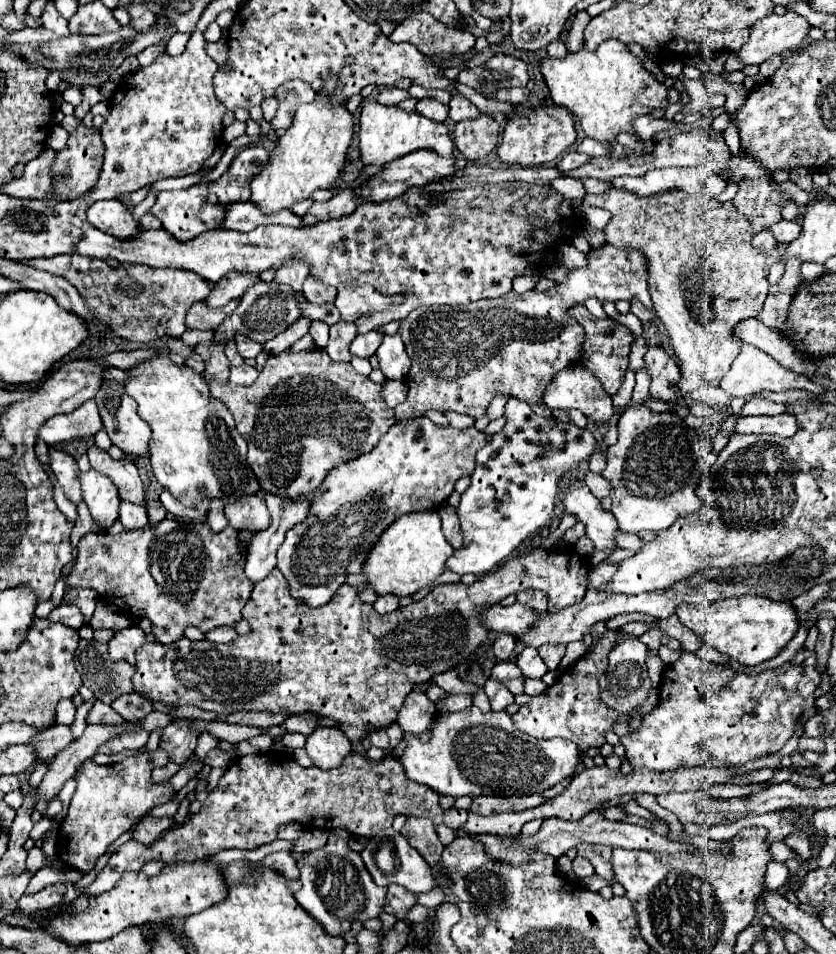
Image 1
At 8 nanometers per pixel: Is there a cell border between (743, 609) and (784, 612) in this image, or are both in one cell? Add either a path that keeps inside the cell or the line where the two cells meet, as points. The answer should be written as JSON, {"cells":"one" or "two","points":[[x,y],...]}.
{"cells":"one","points":[[764,613]]}

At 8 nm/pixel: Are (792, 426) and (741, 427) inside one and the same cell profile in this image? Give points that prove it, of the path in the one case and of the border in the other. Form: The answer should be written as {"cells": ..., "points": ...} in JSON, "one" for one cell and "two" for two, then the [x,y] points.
{"cells":"one","points":[[774,426],[758,421]]}

